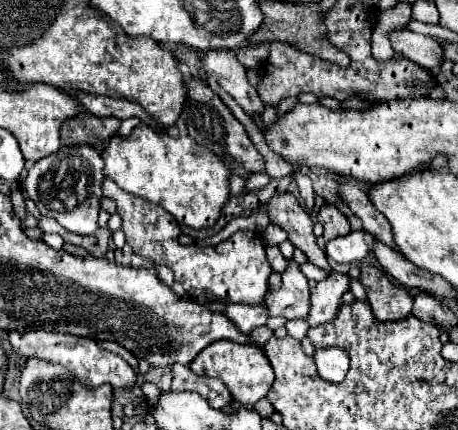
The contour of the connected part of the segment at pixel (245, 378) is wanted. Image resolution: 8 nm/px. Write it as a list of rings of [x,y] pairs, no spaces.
[[[260,327],[260,329],[254,329],[250,333],[250,343],[234,343],[230,339],[222,339],[222,341],[216,341],[212,345],[208,345],[206,349],[202,349],[198,353],[198,357],[190,363],[190,369],[196,373],[196,375],[206,375],[206,377],[216,377],[220,379],[228,391],[232,393],[232,397],[246,409],[254,409],[254,405],[266,397],[266,393],[270,391],[272,387],[272,381],[274,381],[274,371],[270,367],[270,361],[266,359],[266,353],[264,353],[264,347],[268,343],[268,339],[272,337],[274,331],[266,329],[266,327]]]

